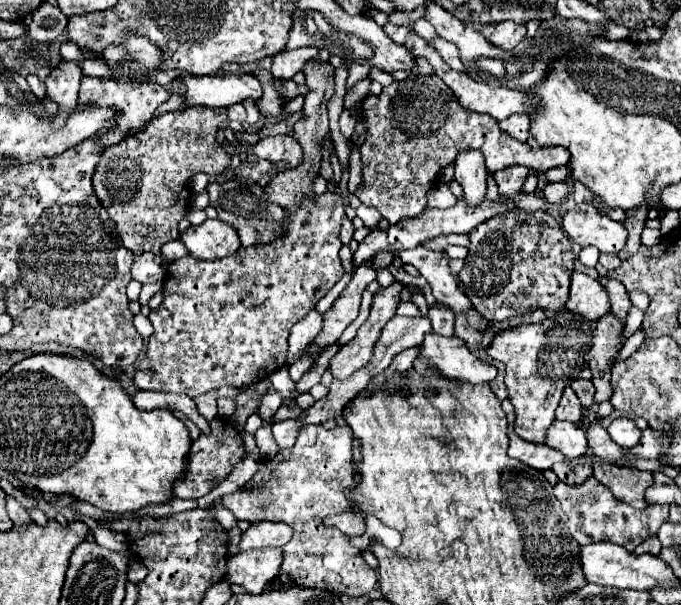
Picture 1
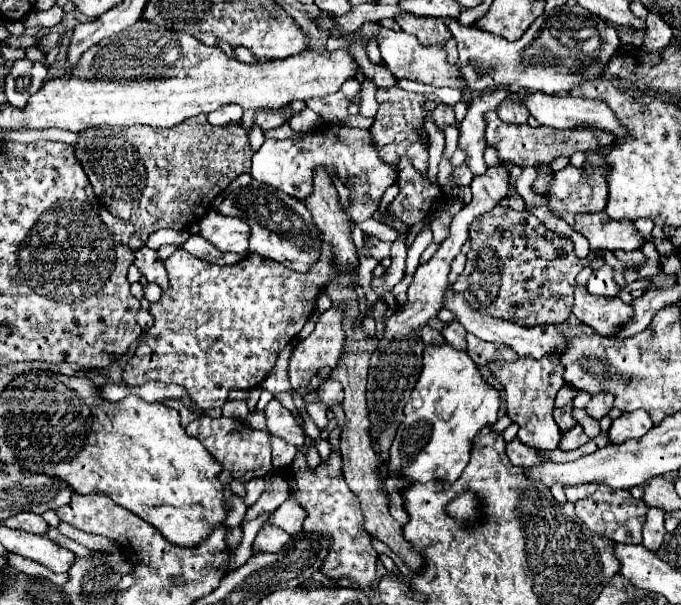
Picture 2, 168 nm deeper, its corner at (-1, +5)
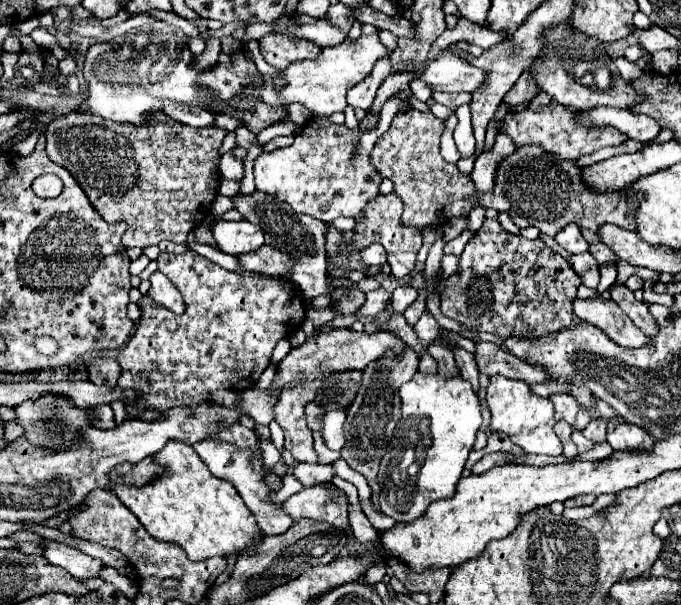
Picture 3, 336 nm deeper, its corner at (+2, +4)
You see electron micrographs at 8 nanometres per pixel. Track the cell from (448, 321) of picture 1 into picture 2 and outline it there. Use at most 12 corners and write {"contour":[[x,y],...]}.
{"contour":[[447,323],[443,337],[457,351],[467,351],[465,327]]}

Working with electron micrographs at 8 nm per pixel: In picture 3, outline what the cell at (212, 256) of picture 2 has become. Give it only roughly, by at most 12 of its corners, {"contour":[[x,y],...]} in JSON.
{"contour":[[262,246],[236,260],[244,270],[288,278],[288,254]]}

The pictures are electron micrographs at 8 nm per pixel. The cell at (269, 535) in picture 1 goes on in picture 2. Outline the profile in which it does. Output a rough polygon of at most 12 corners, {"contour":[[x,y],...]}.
{"contour":[[289,497],[269,523],[283,527],[289,535],[297,535],[307,511]]}

